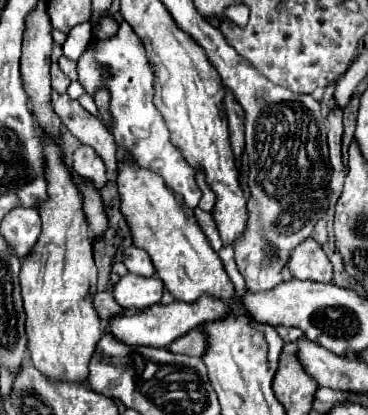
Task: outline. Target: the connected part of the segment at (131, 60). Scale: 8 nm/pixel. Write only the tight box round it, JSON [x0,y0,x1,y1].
[77,22,201,208]

